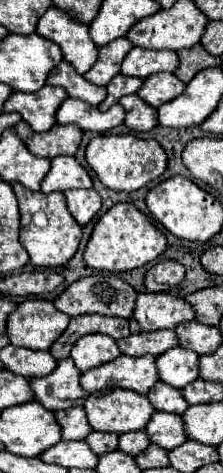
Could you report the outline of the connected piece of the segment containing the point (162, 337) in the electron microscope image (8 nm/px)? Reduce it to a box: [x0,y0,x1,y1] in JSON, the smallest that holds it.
[118,329,178,357]

